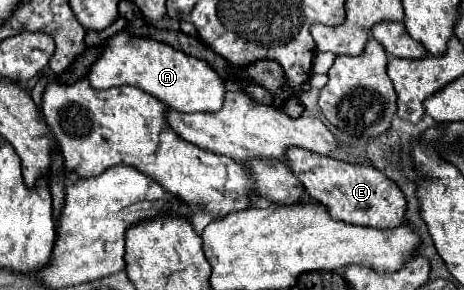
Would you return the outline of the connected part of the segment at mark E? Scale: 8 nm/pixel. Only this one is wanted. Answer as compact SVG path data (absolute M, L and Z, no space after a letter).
M291 147L285 153L285 165L289 171L301 181L305 191L319 203L323 203L331 217L341 219L353 225L367 225L375 229L393 229L405 221L407 201L397 185L385 177L385 173L377 171L375 167L353 165L345 161L337 161L327 155L311 153L307 149Z

